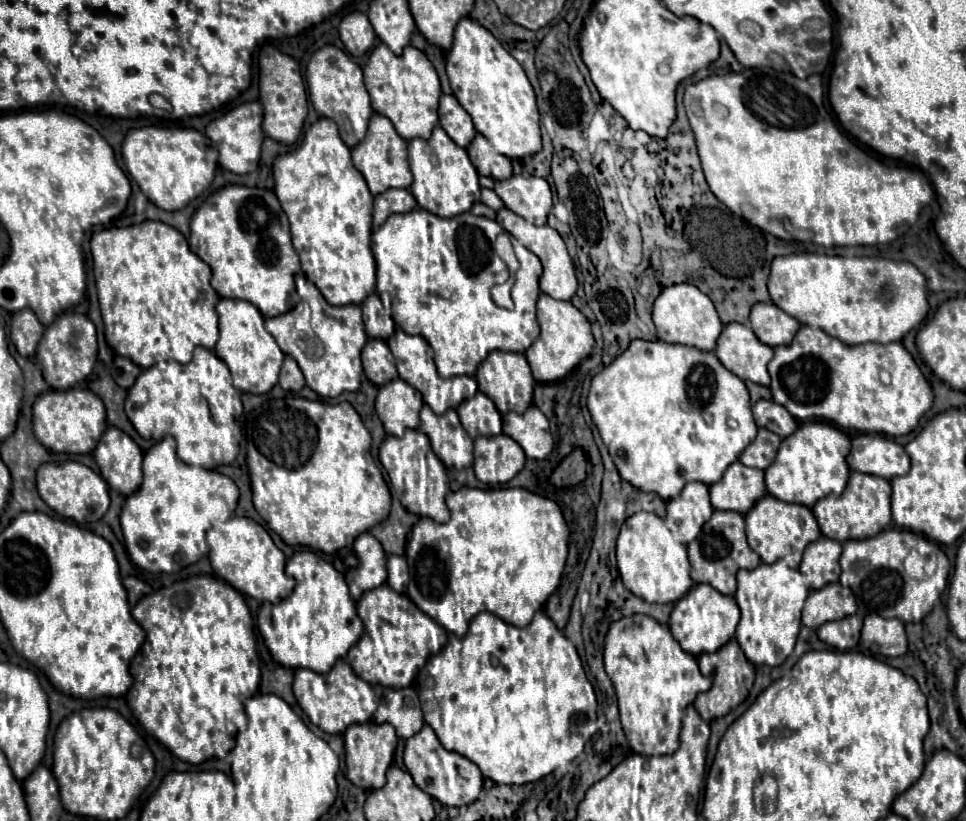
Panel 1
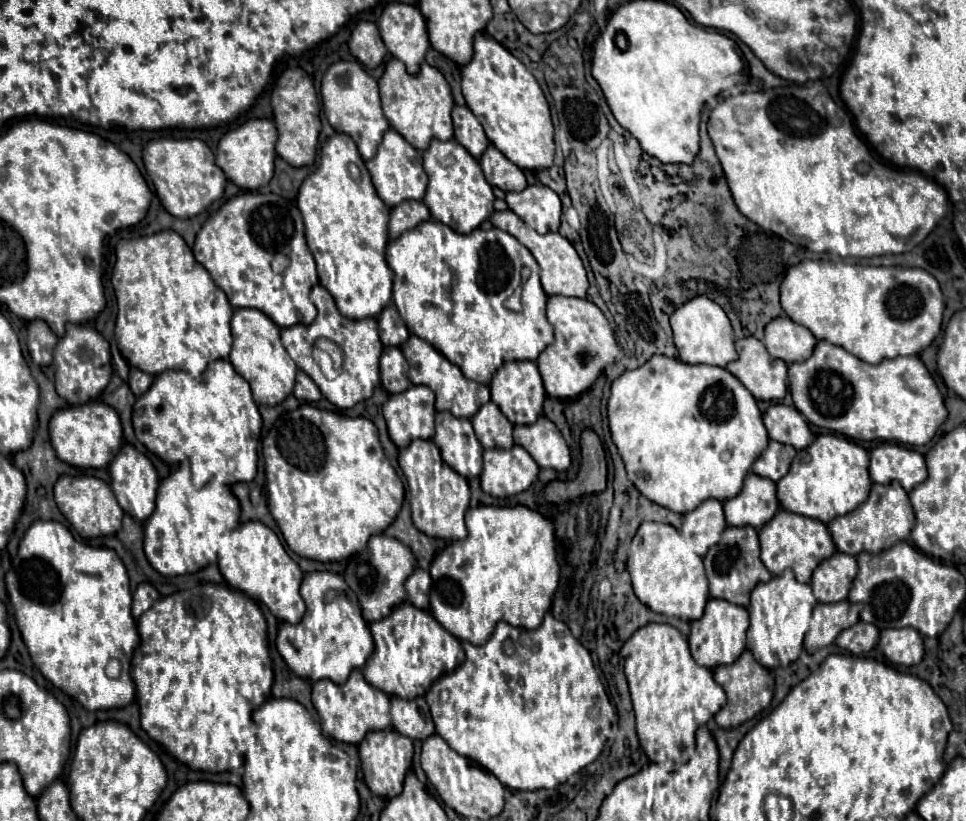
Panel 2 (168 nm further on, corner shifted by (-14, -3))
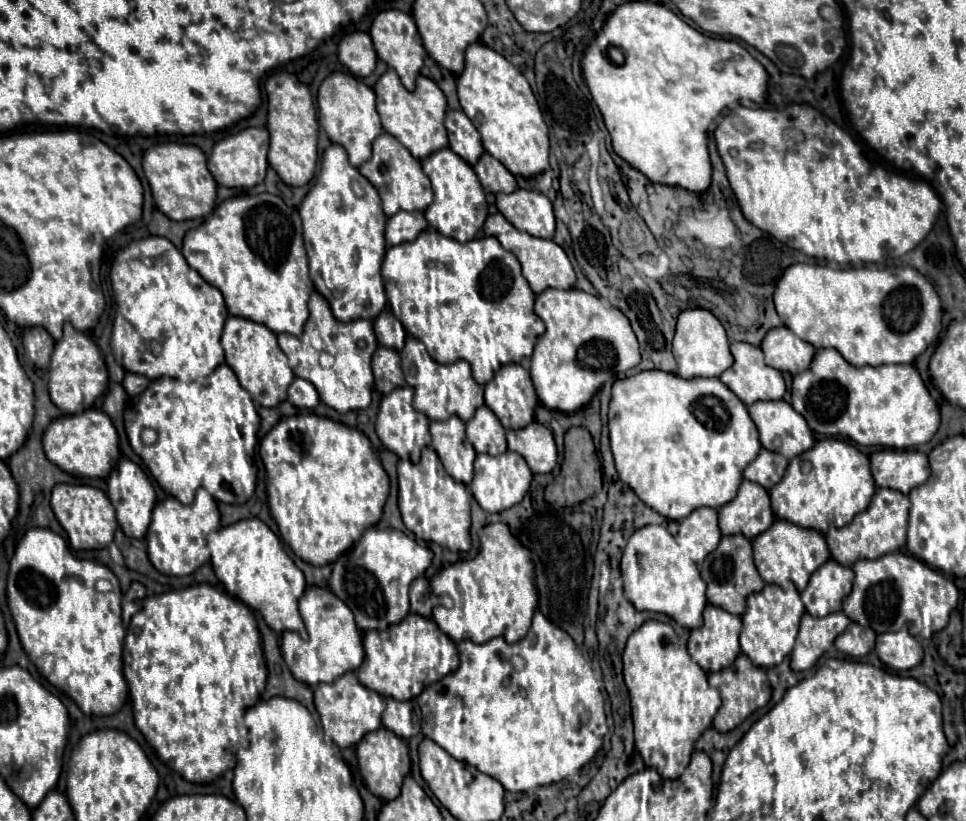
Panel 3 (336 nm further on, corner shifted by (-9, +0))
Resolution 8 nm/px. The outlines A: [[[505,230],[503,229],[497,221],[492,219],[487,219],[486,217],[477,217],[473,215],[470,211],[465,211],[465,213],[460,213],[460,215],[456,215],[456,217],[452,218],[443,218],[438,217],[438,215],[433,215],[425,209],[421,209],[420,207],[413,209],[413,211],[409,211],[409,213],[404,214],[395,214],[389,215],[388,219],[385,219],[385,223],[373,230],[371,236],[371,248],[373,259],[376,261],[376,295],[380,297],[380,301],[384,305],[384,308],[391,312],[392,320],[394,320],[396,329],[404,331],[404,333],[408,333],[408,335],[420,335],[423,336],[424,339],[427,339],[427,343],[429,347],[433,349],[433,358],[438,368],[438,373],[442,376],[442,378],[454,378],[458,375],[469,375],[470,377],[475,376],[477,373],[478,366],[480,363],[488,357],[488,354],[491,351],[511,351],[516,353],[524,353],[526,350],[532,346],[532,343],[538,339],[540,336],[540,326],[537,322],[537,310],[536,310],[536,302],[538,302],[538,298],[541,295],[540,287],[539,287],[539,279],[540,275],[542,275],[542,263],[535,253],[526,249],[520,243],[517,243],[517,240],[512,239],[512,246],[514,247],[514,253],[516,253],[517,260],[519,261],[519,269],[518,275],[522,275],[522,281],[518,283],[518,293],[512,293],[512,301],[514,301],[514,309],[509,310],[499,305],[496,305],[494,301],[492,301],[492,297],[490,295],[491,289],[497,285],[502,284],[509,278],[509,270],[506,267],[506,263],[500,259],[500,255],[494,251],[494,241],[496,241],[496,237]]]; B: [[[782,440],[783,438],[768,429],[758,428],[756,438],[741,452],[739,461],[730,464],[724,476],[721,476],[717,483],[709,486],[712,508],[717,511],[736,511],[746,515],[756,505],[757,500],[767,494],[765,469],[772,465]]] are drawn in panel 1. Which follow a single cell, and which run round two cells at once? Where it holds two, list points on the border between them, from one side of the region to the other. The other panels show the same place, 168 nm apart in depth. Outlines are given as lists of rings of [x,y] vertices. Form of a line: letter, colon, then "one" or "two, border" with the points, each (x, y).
A: one
B: two, border (739, 459), (747, 466), (754, 466), (764, 471)

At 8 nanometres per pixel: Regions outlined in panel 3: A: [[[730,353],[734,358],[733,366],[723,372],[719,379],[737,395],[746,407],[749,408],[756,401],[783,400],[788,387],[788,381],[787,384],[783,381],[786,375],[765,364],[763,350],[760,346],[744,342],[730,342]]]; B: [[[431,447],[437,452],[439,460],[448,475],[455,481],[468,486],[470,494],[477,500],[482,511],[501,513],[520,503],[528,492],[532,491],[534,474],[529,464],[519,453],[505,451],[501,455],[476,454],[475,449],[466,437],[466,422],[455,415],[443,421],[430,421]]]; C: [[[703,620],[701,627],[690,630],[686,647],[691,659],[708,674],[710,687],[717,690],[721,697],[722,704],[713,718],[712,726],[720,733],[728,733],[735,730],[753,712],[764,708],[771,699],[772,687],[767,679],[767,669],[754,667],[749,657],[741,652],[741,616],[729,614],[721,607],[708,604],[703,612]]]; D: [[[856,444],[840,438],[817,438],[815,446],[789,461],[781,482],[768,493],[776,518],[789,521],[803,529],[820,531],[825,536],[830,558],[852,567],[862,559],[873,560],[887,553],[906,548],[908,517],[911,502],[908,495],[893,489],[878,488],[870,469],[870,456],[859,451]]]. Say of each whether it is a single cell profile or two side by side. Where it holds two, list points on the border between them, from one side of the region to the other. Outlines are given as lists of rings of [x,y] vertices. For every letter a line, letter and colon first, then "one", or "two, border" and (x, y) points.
A: one
B: two, border (476, 454), (473, 462), (473, 476), (468, 485)
C: two, border (741, 654), (729, 666), (707, 673)
D: two, border (877, 487), (864, 510), (847, 524), (830, 527), (823, 533)

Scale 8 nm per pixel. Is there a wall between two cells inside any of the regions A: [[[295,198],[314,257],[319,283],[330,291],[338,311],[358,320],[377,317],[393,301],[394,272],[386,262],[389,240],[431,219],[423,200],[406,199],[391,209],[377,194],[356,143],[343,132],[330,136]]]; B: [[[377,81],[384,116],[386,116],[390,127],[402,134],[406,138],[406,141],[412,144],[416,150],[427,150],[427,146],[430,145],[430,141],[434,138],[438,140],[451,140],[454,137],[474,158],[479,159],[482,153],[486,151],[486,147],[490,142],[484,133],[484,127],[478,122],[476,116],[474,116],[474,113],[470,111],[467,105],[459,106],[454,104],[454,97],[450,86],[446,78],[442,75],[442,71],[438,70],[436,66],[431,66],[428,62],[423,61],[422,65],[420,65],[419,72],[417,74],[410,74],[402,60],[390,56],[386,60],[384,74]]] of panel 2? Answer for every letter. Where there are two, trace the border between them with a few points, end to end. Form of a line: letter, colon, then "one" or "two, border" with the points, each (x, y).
A: two, border (390, 209), (386, 223), (389, 239)
B: two, border (454, 104), (450, 113), (453, 136)

